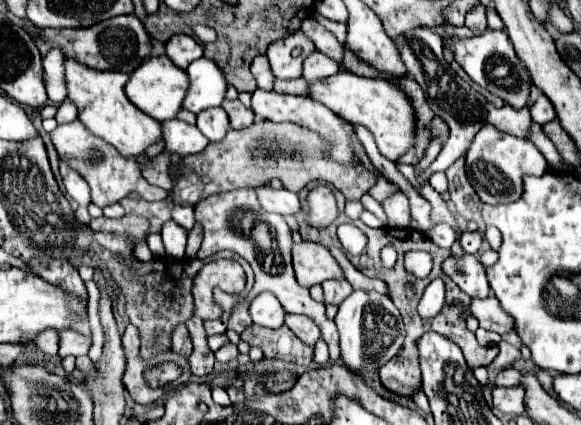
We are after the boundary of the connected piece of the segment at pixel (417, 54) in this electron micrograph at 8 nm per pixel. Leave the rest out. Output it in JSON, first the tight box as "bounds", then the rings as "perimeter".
{"bounds":[396,28,532,184],"perimeter":[[[414,28],[402,36],[396,38],[396,44],[400,48],[402,60],[408,68],[408,74],[422,86],[422,90],[426,92],[426,100],[430,104],[430,108],[434,110],[436,116],[440,116],[448,128],[450,128],[450,138],[446,140],[442,152],[438,154],[438,158],[420,174],[420,182],[426,184],[428,178],[434,172],[446,170],[456,158],[464,156],[476,136],[476,132],[484,126],[484,124],[494,124],[498,130],[518,136],[518,138],[528,138],[530,136],[530,126],[532,126],[532,118],[530,118],[530,110],[528,106],[524,106],[522,110],[514,110],[512,106],[502,106],[496,108],[494,104],[490,104],[480,92],[476,92],[466,80],[458,78],[452,68],[448,66],[448,62],[444,60],[442,54],[442,38],[430,30],[430,28]]]}

